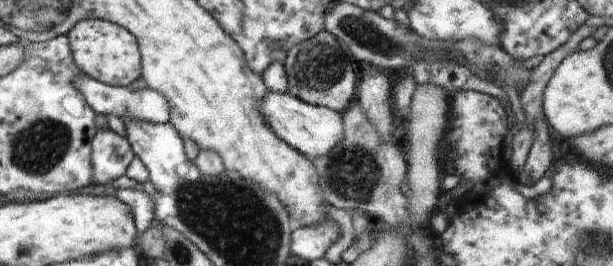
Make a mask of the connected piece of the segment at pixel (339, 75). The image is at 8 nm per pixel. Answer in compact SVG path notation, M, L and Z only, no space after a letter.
M323 29L311 38L290 48L285 56L283 68L286 70L288 92L310 105L327 107L344 113L355 100L359 68L348 51L330 33Z

